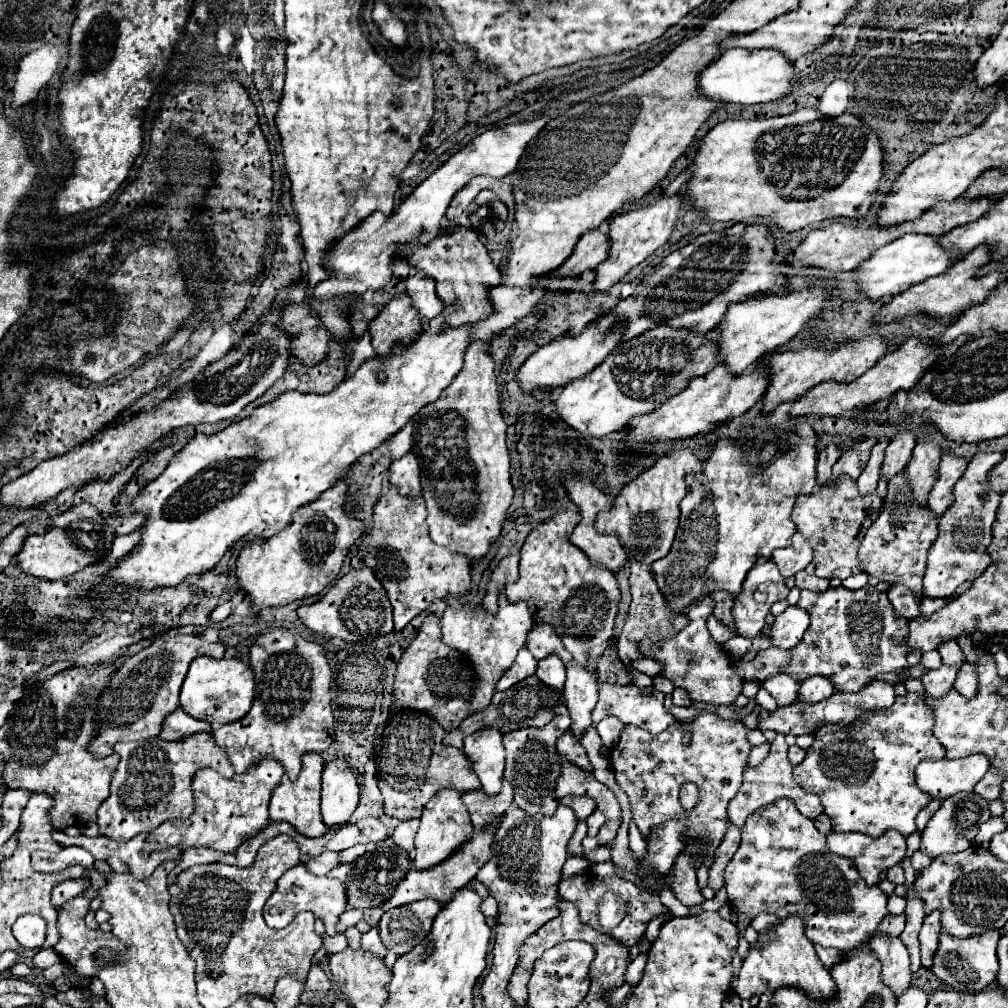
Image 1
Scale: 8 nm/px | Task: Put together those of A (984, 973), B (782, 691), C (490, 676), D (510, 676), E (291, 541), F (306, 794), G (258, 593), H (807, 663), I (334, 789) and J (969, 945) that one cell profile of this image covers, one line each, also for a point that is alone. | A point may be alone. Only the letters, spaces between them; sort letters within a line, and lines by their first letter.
A J
B
C
D
E G
F
H
I

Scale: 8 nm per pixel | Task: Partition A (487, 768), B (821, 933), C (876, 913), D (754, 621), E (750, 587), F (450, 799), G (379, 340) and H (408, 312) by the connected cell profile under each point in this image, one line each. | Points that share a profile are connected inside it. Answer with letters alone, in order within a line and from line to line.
A
B C
D E
F
G H

